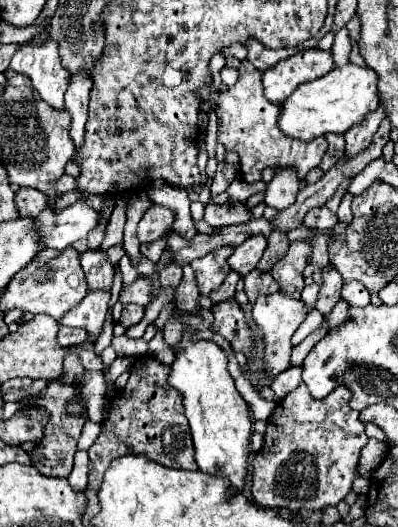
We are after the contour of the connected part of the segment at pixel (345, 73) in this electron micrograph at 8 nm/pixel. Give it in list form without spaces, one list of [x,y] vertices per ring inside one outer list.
[[[349,63],[341,69],[331,69],[327,75],[315,81],[301,83],[293,95],[283,101],[277,121],[279,129],[287,137],[311,141],[325,133],[345,133],[351,125],[359,123],[367,111],[375,109],[377,103],[377,73],[369,67]]]

